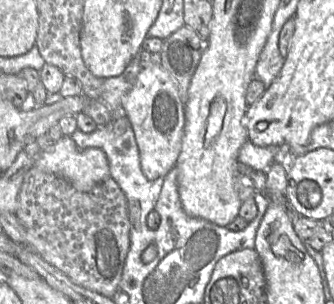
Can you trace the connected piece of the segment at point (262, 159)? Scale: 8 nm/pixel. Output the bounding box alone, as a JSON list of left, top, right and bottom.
[239,140,293,171]

